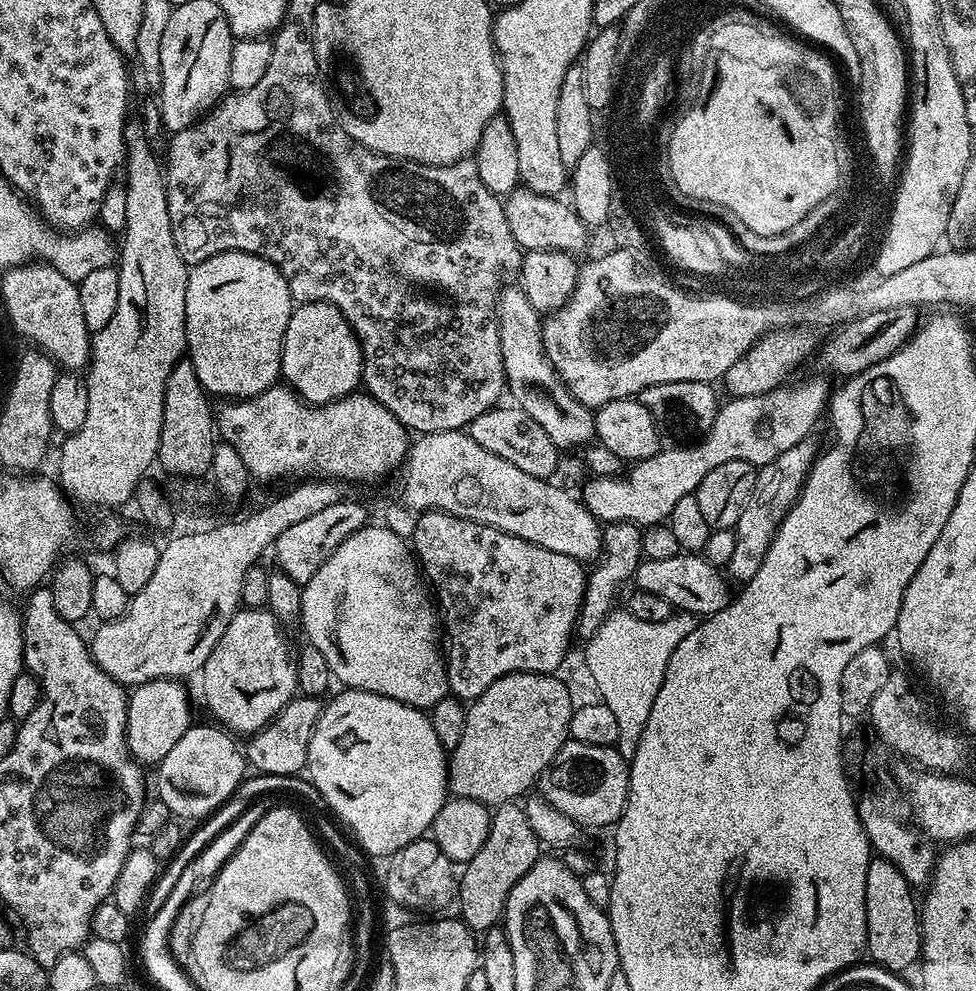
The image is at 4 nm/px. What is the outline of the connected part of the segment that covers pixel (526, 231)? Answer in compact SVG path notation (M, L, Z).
M523 186L508 193L504 200L506 226L510 226L510 234L520 244L521 249L529 252L566 252L580 254L588 244L589 229L576 216L571 203L554 196L534 194Z

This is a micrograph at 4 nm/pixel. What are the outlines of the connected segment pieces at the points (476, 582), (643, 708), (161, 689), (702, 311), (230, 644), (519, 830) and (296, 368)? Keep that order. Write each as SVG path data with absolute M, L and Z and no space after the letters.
M422 512L415 519L410 544L442 617L449 693L471 702L506 674L555 673L576 632L585 565L448 512Z
M616 608L609 612L602 626L585 643L586 666L601 703L609 706L617 719L619 734L614 747L624 760L630 762L637 753L650 709L665 680L666 666L678 644L695 625L691 613L674 612L663 622L647 622L635 618L625 609Z
M151 680L131 689L126 718L128 751L143 765L159 765L160 760L166 758L166 754L170 754L170 749L178 743L178 738L192 727L192 704L184 686L179 680Z
M611 251L605 256L597 255L596 268L590 267L590 276L606 276L606 282L602 282L602 300L575 300L572 296L542 324L548 359L556 367L556 373L566 381L574 398L587 408L595 410L611 400L636 398L659 384L719 381L764 333L785 323L786 316L778 310L745 310L727 300L705 301L696 294L687 296L674 285L647 272L636 261L635 251Z
M241 607L226 626L202 669L204 700L229 733L251 734L265 728L297 695L296 666L288 653L285 629L267 607Z
M508 801L497 805L492 812L490 830L481 850L463 867L456 888L456 900L460 902L459 917L475 933L483 933L495 927L504 915L505 902L513 886L533 866L542 854L542 845L526 818L523 805Z
M301 304L293 307L284 335L280 374L287 387L305 404L313 406L341 400L361 387L364 359L360 343L352 333L348 320L334 305Z

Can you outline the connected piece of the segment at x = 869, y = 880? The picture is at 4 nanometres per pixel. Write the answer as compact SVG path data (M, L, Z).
M874 858L866 870L866 956L887 972L904 974L920 960L920 913L918 900L912 897L913 885L906 882L894 862Z

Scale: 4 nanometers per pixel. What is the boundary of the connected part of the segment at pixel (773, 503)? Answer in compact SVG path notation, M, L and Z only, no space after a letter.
M809 438L798 442L798 446L790 446L790 450L782 450L774 462L759 465L754 490L750 490L750 498L746 498L746 506L742 506L742 514L738 514L738 522L734 529L734 554L726 565L726 572L733 581L746 582L758 574L758 566L762 566L762 558L766 550L770 550L770 542L776 536L782 518L794 506L800 497L804 479L818 455L815 439Z

